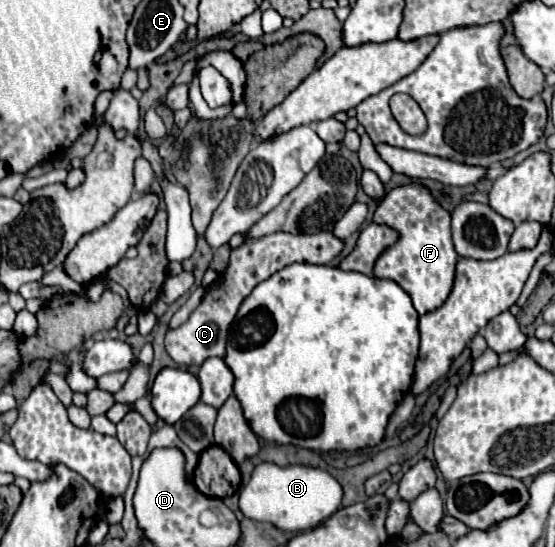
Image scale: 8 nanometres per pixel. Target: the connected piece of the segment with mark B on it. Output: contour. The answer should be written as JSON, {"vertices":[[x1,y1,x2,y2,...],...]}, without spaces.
{"vertices":[[260,463,248,485,240,489,240,511,248,519,274,523,282,531,306,531,320,525,338,511,340,501,342,487,330,473,302,465,278,467,274,463]]}

